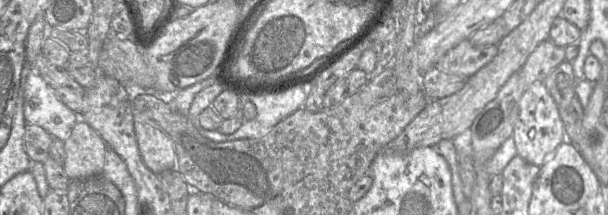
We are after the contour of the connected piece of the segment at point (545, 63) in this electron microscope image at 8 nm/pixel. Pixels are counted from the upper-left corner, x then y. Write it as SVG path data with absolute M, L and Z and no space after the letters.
M552 40L542 41L529 55L522 67L521 76L526 86L542 82L559 64L565 61L565 47Z

